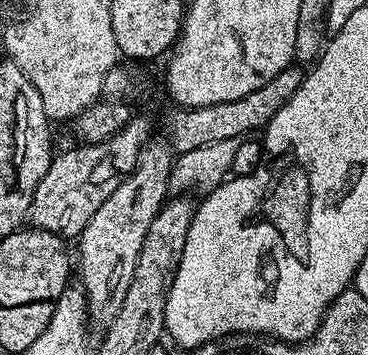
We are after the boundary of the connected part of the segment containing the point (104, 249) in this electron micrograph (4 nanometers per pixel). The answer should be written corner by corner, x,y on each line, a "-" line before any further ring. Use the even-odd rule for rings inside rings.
163,142
145,143
140,151
140,160
129,175
121,178
118,189
102,201
98,213
90,217
84,232
78,236
80,243
80,280
79,286
88,300
88,318
93,324
107,325
118,317
126,289
134,281
134,265
138,265
138,253
142,253
142,241
146,241
146,232
150,230
150,221
158,217
169,198
168,182
174,162
171,146

